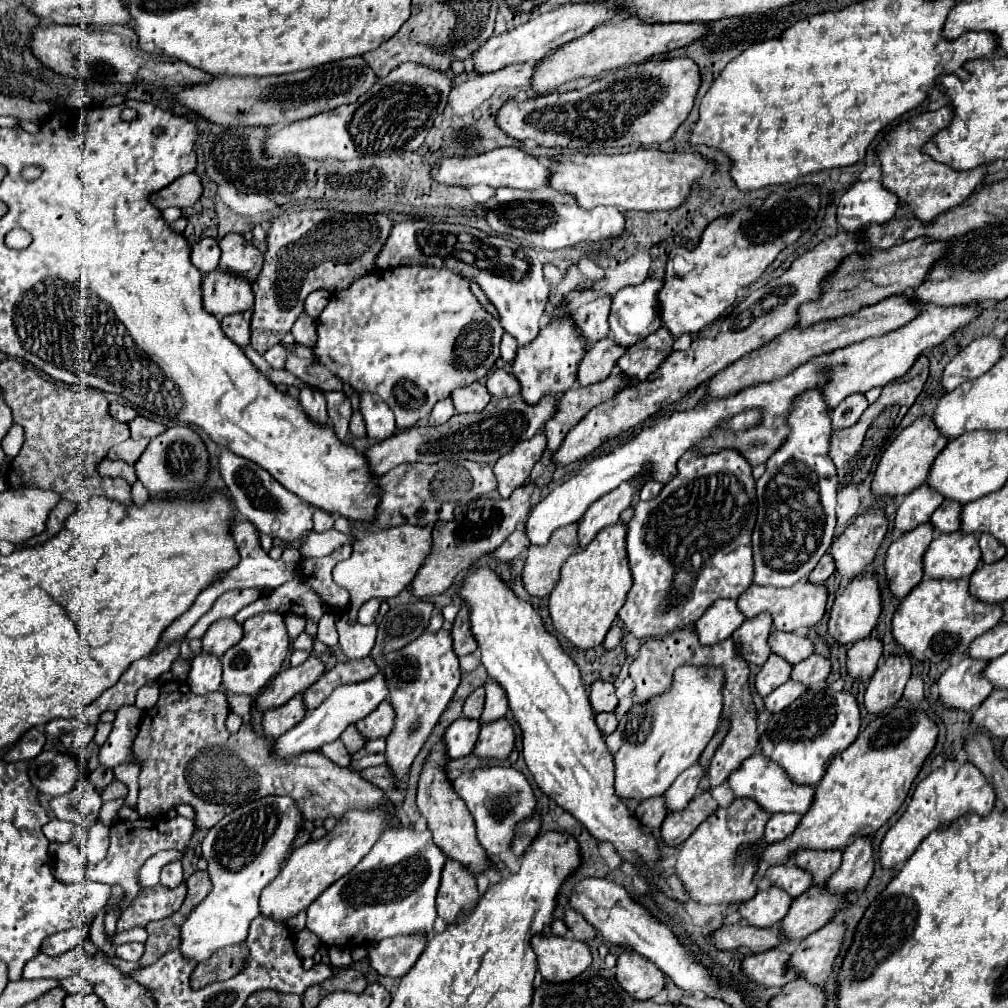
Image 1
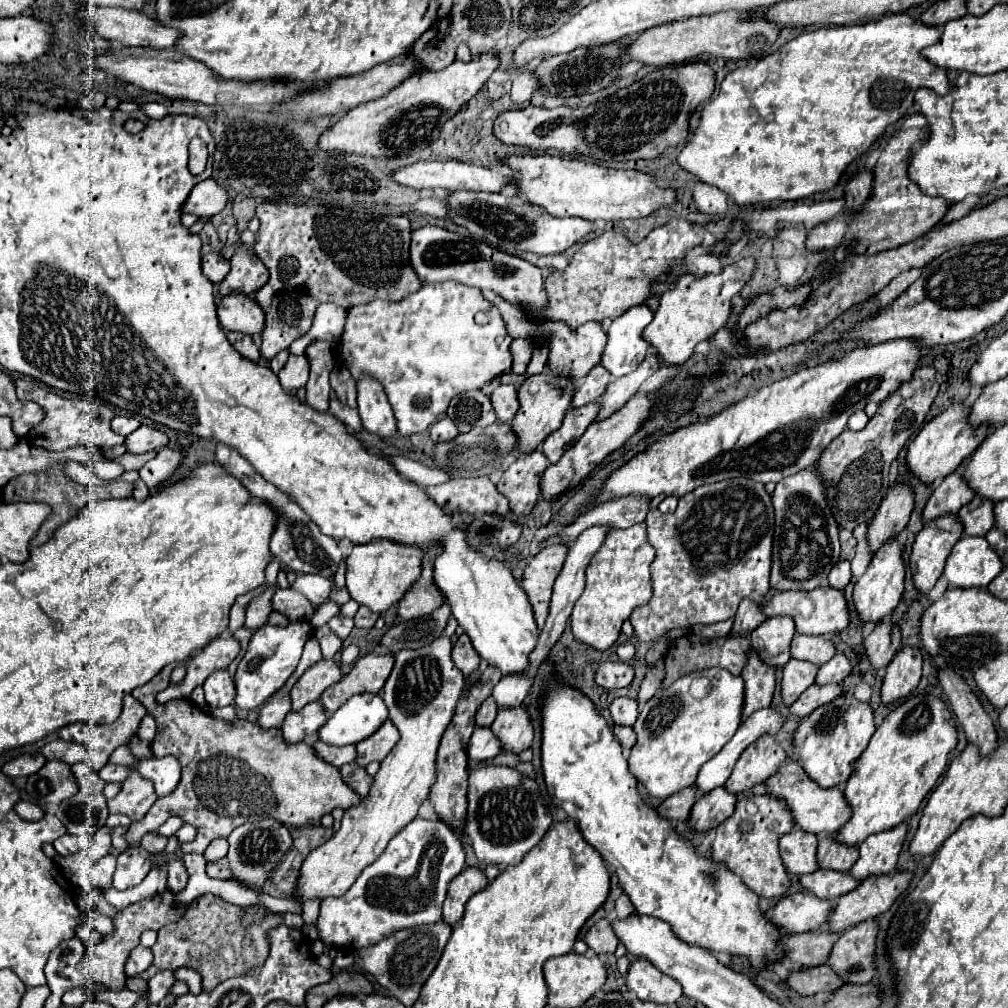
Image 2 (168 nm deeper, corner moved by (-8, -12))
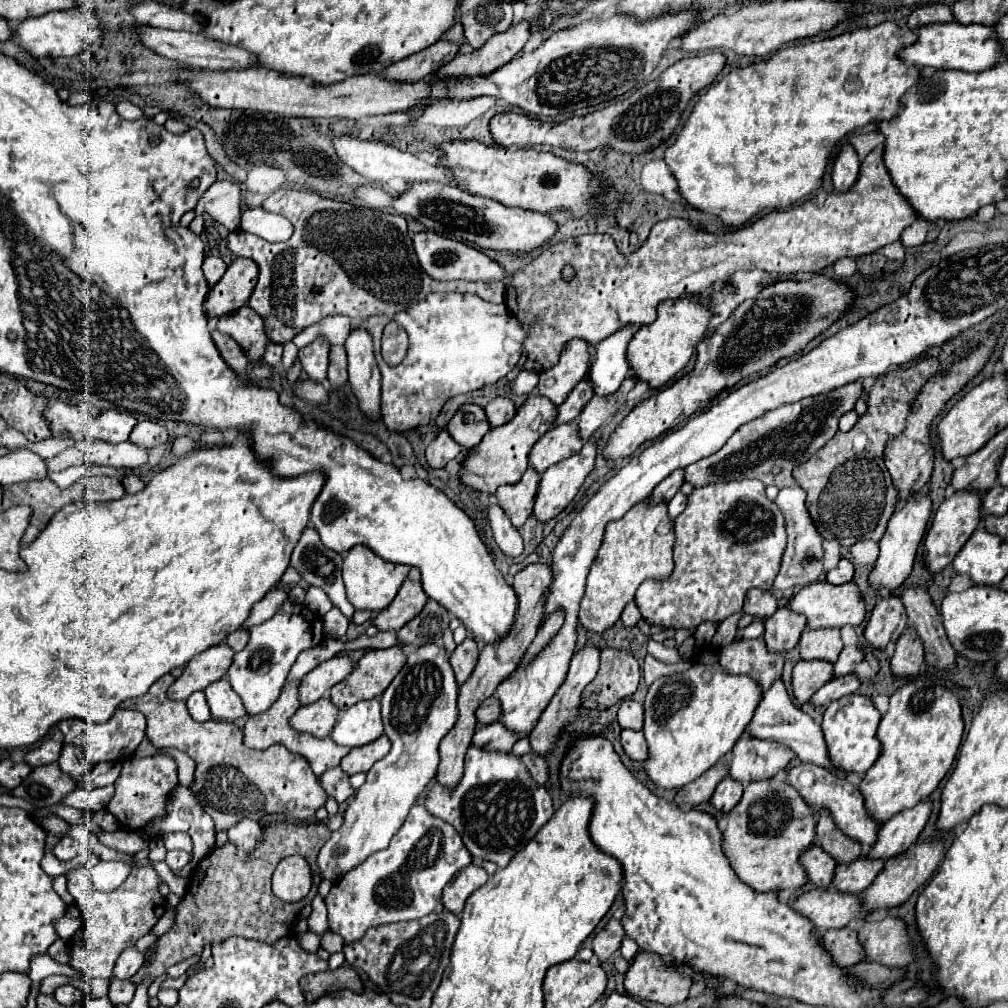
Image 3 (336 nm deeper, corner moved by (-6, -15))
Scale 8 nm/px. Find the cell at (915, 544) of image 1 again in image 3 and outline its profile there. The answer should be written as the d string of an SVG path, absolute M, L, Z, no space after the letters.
M957 491L949 495L941 507L935 513L935 519L931 523L931 529L927 531L925 537L925 561L933 573L941 571L945 565L949 565L955 555L961 551L961 547L967 543L967 539L973 535L981 521L981 499L983 493L979 491Z

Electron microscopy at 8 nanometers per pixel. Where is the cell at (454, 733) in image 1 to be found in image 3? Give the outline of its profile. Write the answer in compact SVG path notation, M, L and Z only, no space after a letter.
M495 721L493 725L485 725L477 729L473 737L473 745L489 749L489 751L511 751L517 739L519 735L513 735L513 731L505 729L503 723Z

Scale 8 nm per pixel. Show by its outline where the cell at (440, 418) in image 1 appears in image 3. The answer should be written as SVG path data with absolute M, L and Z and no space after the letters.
M443 429L427 447L425 451L425 457L427 457L427 463L429 467L433 469L439 469L439 467L445 467L451 459L455 459L459 455L461 447L459 443L453 441L453 437L447 433L447 429Z

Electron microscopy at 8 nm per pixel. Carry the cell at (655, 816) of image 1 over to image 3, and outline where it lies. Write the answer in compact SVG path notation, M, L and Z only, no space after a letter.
M717 763L713 769L705 771L701 777L697 777L695 781L681 787L677 797L675 797L675 803L679 807L697 807L697 805L709 801L717 783L721 779L725 779L727 775L729 775L729 765L727 763Z

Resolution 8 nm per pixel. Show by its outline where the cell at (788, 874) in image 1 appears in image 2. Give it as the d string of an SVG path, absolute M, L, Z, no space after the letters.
M817 870L813 874L801 876L799 884L805 892L811 892L813 896L823 900L837 900L841 894L851 892L853 888L859 886L859 882L851 878L851 874L831 870Z

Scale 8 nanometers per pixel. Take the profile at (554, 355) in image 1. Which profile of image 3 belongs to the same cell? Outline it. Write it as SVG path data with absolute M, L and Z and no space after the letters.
M533 395L525 401L521 409L517 409L517 415L511 419L511 423L505 423L503 427L491 429L483 441L465 457L463 467L459 471L459 479L463 485L473 487L475 491L495 495L497 487L501 485L513 485L521 479L521 475L527 471L527 455L531 447L537 443L539 437L543 437L551 425L555 423L557 407L551 401L533 401Z

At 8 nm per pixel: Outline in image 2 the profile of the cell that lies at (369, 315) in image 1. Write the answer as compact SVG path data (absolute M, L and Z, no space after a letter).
M439 282L423 284L417 292L399 302L373 300L371 304L349 308L337 356L341 366L347 368L355 380L371 376L383 384L399 424L399 434L411 436L425 432L449 408L451 398L459 392L479 390L495 376L509 372L513 362L509 344L511 338L501 314L483 298L479 288L469 288L459 282Z

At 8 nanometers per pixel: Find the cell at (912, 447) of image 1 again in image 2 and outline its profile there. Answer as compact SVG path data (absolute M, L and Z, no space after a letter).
M953 404L949 406L945 412L941 412L939 416L935 416L933 420L929 420L921 432L917 434L917 438L909 444L907 450L907 470L913 478L917 478L921 484L935 484L937 480L943 480L945 476L949 476L951 472L955 472L967 456L971 456L971 452L981 444L981 440L987 434L987 426L979 426L973 428L967 424L967 408L963 408L961 404Z

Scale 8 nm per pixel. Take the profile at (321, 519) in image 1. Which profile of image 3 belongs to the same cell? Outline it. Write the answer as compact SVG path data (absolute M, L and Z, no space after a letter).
M331 609L323 617L323 633L325 633L325 637L341 639L345 635L348 626L349 619L339 609Z

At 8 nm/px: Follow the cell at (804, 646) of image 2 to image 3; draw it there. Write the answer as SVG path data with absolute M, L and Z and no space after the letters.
M805 629L799 641L801 659L825 659L835 663L843 649L839 629Z

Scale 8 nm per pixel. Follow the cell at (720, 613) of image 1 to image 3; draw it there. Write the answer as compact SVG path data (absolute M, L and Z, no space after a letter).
M749 589L745 595L745 607L743 611L757 617L771 617L779 607L777 597L771 591L761 589Z

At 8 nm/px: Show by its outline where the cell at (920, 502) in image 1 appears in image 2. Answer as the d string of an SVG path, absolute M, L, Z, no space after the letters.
M953 472L935 486L933 494L929 496L929 500L923 508L923 522L927 524L931 520L937 520L939 516L957 514L959 508L969 504L973 498L975 498L975 494L971 492L971 488L967 488L967 484L961 480L961 476L957 472Z

